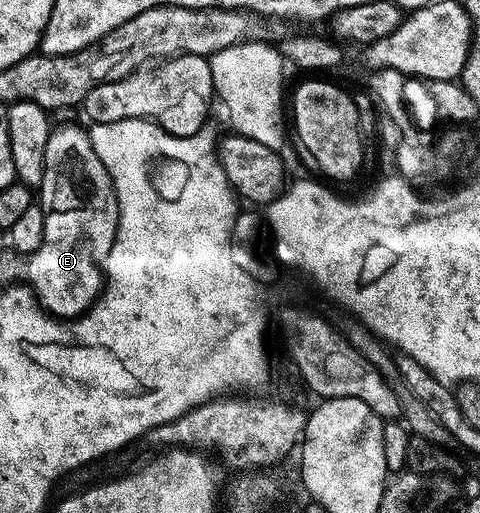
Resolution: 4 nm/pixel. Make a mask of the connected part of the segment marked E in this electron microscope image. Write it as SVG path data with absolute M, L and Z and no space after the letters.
M60 127L53 130L50 141L46 141L46 173L38 188L38 206L44 210L46 229L42 245L27 256L29 277L27 282L34 292L39 304L49 316L61 321L71 321L88 311L105 288L105 273L102 265L114 245L115 233L120 220L120 203L116 200L116 190L106 165L98 161L94 145L87 130L80 127Z

